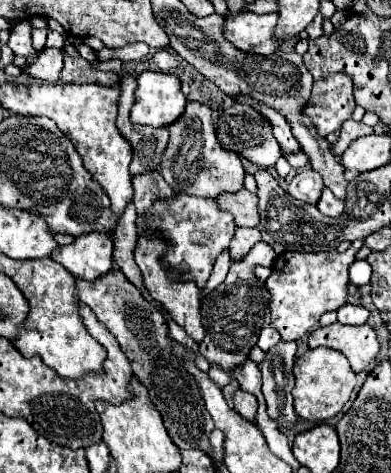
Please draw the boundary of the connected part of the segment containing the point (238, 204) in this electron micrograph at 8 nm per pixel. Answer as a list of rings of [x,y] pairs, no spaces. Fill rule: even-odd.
[[[241,189],[235,195],[223,195],[217,197],[217,203],[223,211],[229,211],[235,217],[235,223],[239,227],[257,227],[259,225],[259,207],[257,207],[257,195],[249,193],[247,189]]]

